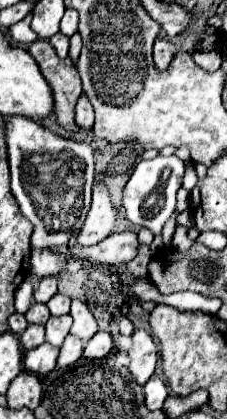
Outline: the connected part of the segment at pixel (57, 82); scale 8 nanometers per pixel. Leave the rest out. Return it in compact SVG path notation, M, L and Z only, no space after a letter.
M37 39L29 45L29 53L37 61L43 77L49 81L55 95L55 115L57 123L69 131L77 129L75 125L75 101L81 95L81 79L77 67L71 59L59 59L49 41Z

